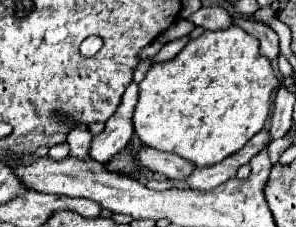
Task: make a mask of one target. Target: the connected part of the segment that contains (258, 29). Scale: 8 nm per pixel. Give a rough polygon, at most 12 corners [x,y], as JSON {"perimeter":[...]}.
{"perimeter":[[234,16],[240,26],[260,40],[260,52],[268,60],[278,58],[278,34],[268,24]]}

